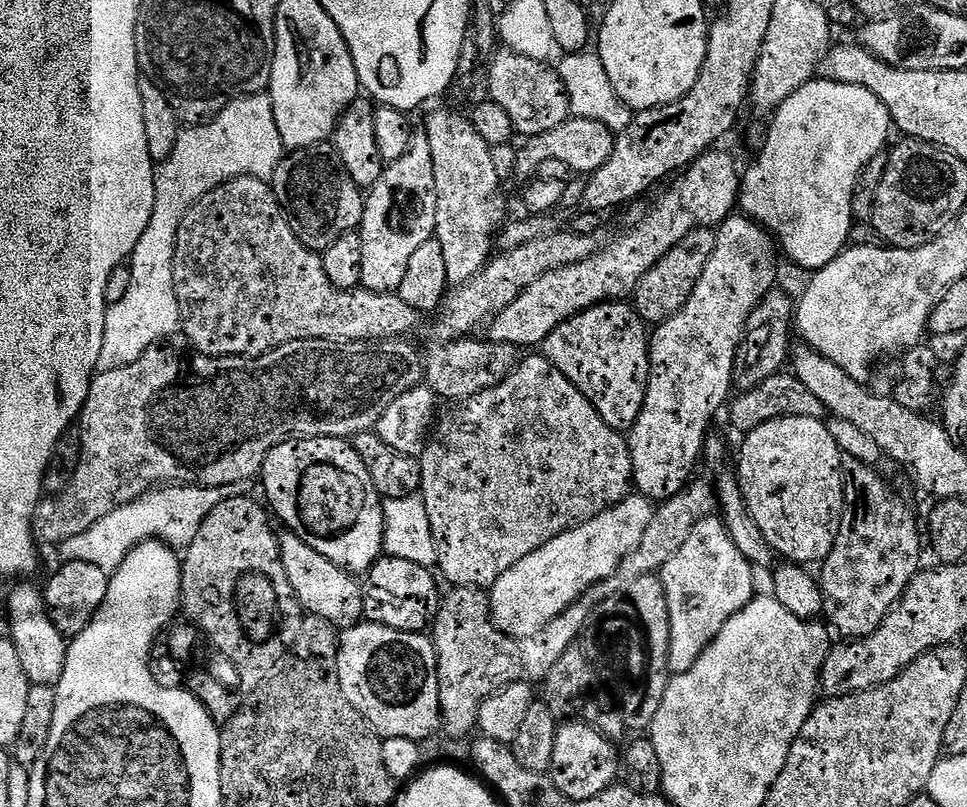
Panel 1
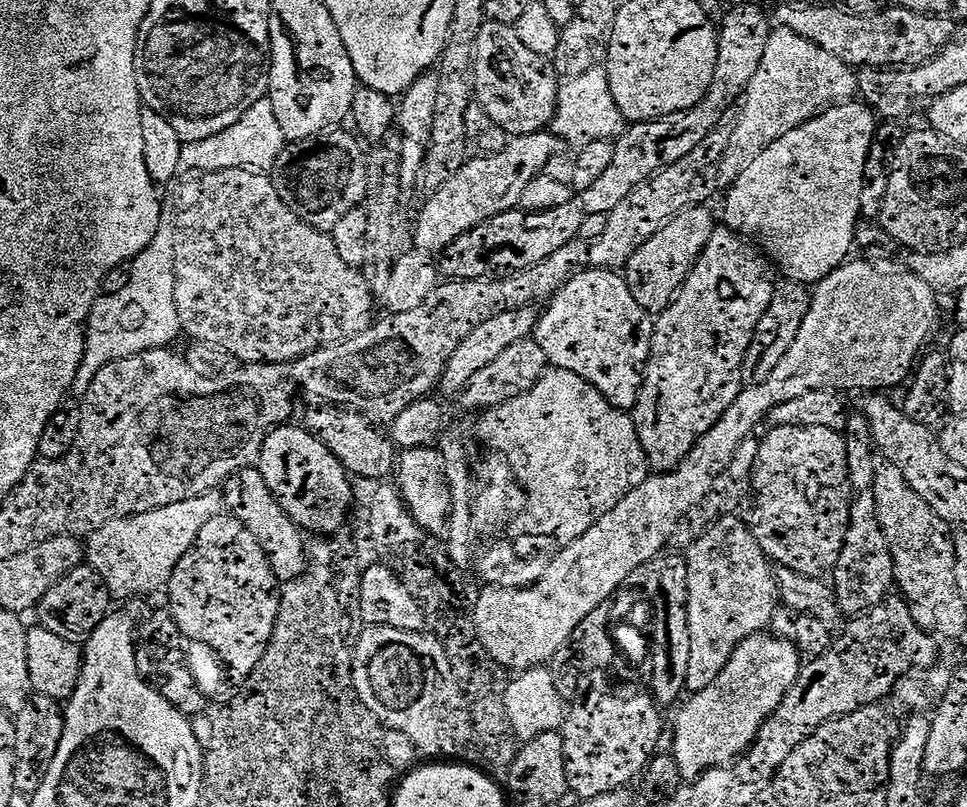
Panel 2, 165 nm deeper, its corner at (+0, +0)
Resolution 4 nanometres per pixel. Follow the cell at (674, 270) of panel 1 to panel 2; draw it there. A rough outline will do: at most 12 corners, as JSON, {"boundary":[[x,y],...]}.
{"boundary":[[704,206],[666,222],[623,269],[633,305],[661,316],[714,223]]}

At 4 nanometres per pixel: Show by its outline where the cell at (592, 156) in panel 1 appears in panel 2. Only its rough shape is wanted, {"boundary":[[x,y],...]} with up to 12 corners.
{"boundary":[[513,136],[427,197],[410,237],[429,258],[519,209],[560,138]]}

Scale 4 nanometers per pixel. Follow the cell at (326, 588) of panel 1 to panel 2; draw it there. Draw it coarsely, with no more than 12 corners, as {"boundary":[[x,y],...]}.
{"boundary":[[259,467],[222,504],[268,553],[277,581],[305,572],[305,537]]}

